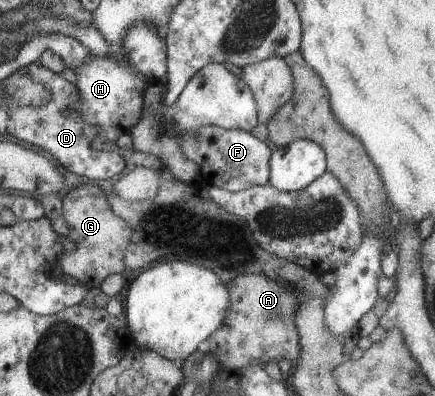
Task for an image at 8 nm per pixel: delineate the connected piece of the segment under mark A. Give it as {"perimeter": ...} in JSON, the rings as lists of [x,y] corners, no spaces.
{"perimeter":[[[261,274],[238,275],[224,286],[228,289],[228,311],[220,327],[201,343],[203,351],[211,354],[225,371],[234,372],[244,365],[298,359],[300,345],[294,317],[300,294],[296,286]]]}

